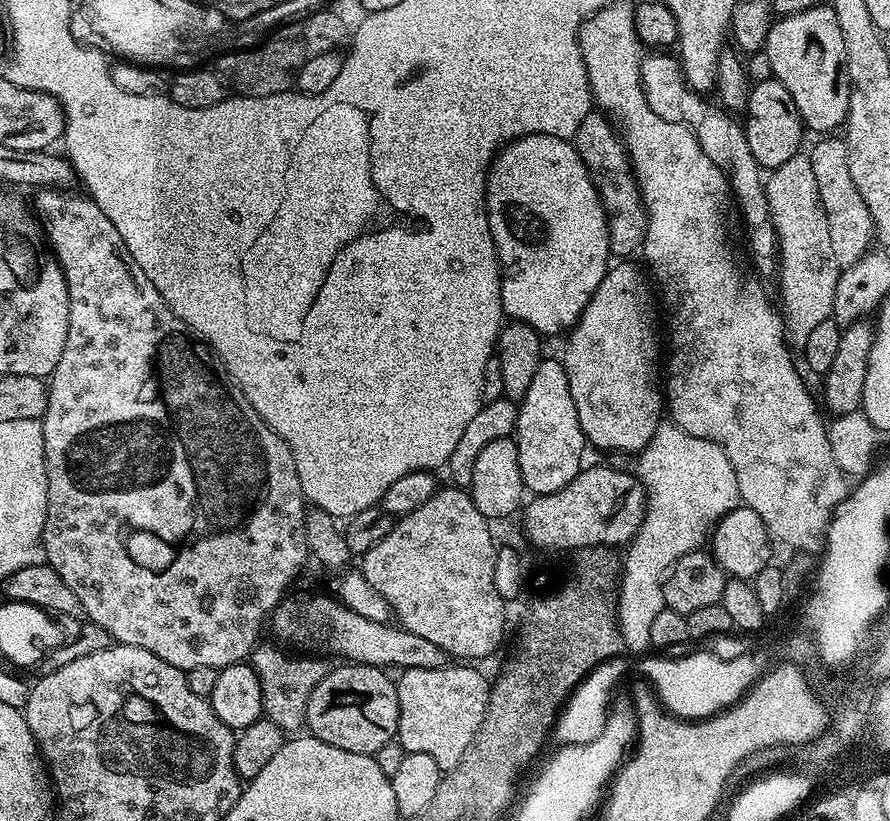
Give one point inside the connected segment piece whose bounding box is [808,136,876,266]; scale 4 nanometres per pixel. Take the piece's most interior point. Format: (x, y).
(851, 227)

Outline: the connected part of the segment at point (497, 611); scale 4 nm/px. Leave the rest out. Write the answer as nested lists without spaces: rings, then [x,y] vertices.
[[[437,487],[436,493],[427,502],[422,502],[422,506],[418,506],[418,510],[399,517],[390,532],[386,534],[386,538],[382,538],[382,542],[378,542],[369,552],[364,553],[362,571],[366,582],[370,582],[370,586],[374,586],[374,590],[378,590],[378,594],[382,594],[382,598],[386,598],[386,602],[392,607],[393,617],[398,621],[400,627],[418,634],[419,637],[426,638],[427,641],[434,642],[434,645],[440,646],[442,650],[448,652],[449,657],[456,659],[457,656],[460,659],[457,661],[480,662],[476,660],[490,655],[504,640],[504,608],[506,608],[506,601],[499,596],[498,591],[494,588],[494,562],[498,544],[492,541],[492,532],[488,529],[491,528],[490,522],[480,513],[478,506],[474,506],[471,495],[463,487],[447,487]]]

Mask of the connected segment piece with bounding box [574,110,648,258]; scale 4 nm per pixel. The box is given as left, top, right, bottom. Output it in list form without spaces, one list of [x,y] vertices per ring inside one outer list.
[[[593,110],[582,118],[574,137],[576,153],[582,158],[590,178],[600,195],[600,201],[608,215],[608,246],[616,258],[632,258],[643,249],[648,238],[648,211],[640,197],[640,184],[632,171],[632,161],[624,149],[613,123],[599,110]]]

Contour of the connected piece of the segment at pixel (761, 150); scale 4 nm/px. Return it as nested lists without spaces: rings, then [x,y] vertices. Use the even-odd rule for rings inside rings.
[[[778,79],[753,84],[742,123],[746,142],[750,142],[750,150],[761,169],[782,166],[782,162],[794,158],[801,151],[800,143],[806,135],[804,119],[798,114],[798,106],[794,106],[794,98],[790,98],[790,90],[786,90]]]

